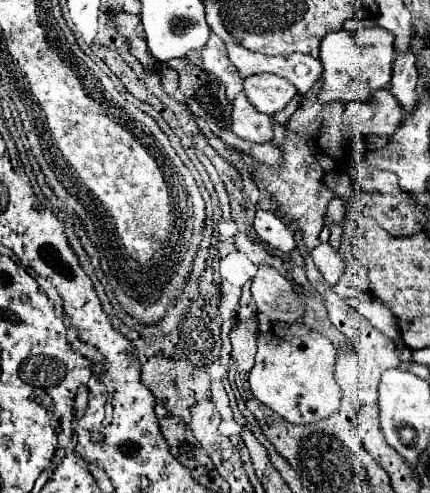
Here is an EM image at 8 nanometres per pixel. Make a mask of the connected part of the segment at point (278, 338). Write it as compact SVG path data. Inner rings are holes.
M271 325L267 333L259 335L259 349L255 365L249 373L249 385L255 399L267 405L293 425L307 425L327 419L339 409L339 385L333 377L337 349L321 333L307 325L283 327Z

